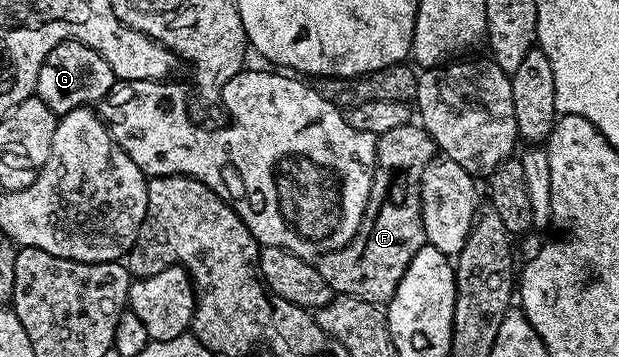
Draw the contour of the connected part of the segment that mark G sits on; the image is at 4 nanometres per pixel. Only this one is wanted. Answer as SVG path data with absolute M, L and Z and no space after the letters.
M65 40L57 44L44 58L38 75L36 95L48 105L55 114L71 112L77 108L94 106L110 93L110 87L116 82L112 66L96 54L87 44L78 40Z

